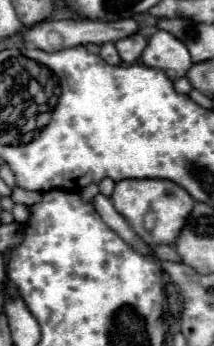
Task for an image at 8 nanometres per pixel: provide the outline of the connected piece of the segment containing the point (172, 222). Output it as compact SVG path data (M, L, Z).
M154 178L120 180L120 182L116 182L110 198L114 202L114 208L126 218L126 222L132 226L132 230L140 238L144 238L150 246L158 246L158 244L172 246L176 242L180 228L186 222L186 216L190 214L190 210L196 204L194 198L182 186L178 186L170 180L154 180Z

